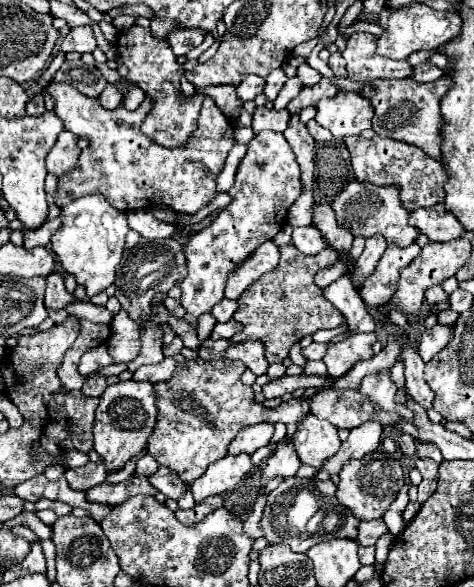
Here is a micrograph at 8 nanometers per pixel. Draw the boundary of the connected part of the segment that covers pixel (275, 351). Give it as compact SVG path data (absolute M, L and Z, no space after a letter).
M292 244L280 246L278 250L278 266L250 284L238 298L234 320L240 322L244 330L230 338L230 342L260 340L264 344L264 356L270 364L282 362L288 356L292 344L300 342L306 334L314 334L320 328L338 328L344 322L344 316L322 296L322 290L314 284L316 272L338 260L336 252L332 252L332 248L326 248L316 256L306 256Z

